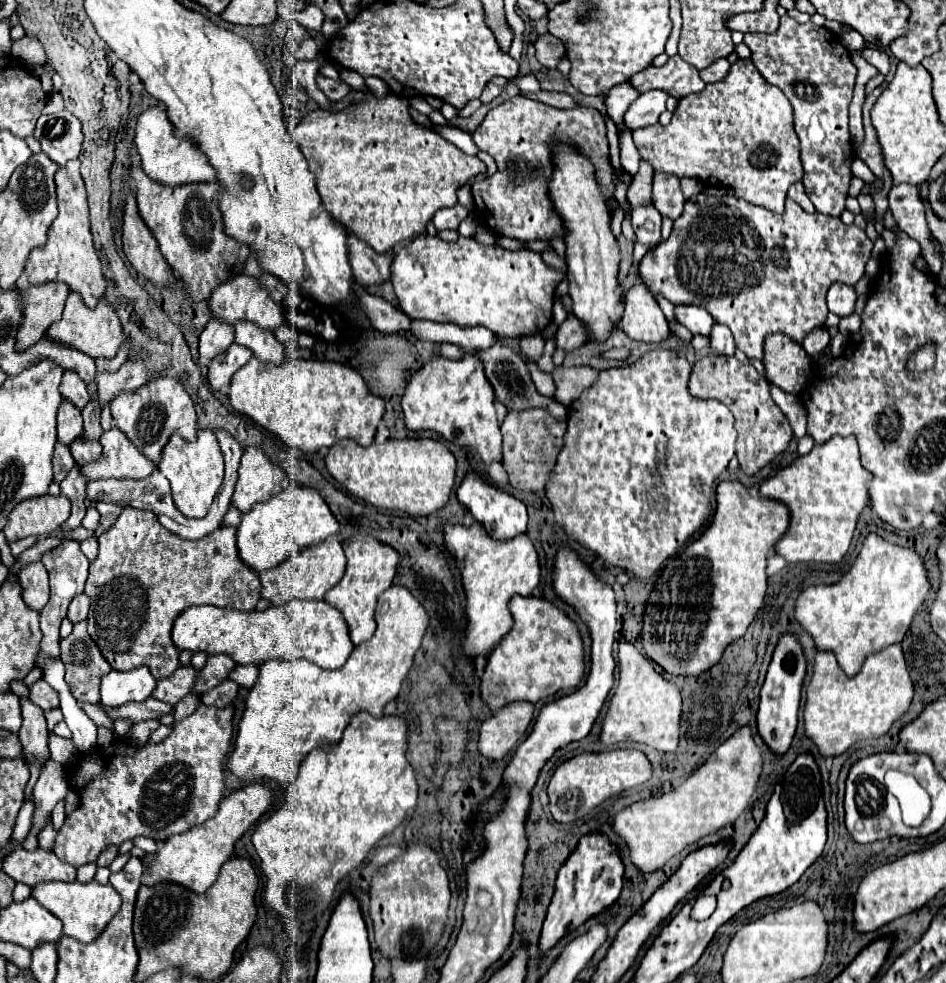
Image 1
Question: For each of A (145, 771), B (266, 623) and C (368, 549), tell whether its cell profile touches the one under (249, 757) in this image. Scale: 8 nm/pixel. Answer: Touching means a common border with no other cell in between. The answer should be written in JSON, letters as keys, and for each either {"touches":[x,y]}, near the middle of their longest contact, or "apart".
{"A":{"touches":[229,753]},"B":{"touches":[310,661]},"C":{"touches":[374,617]}}

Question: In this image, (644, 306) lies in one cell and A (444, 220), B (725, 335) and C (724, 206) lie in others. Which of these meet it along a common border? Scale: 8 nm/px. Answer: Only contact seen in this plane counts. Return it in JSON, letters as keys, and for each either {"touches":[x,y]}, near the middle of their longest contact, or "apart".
{"A":"apart","B":"apart","C":{"touches":[648,288]}}

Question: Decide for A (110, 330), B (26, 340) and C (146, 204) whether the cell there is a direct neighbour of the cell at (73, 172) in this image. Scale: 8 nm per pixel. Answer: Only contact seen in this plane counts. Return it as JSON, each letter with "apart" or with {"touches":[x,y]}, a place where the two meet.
{"A":{"touches":[84,300]},"B":{"touches":[52,280]},"C":"apart"}

